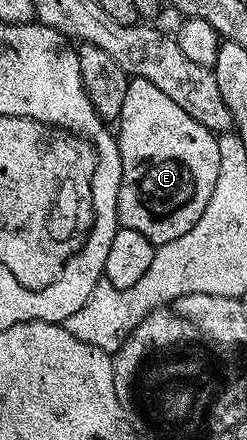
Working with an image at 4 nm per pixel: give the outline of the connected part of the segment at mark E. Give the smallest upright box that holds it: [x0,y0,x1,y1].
[116,77,220,245]

